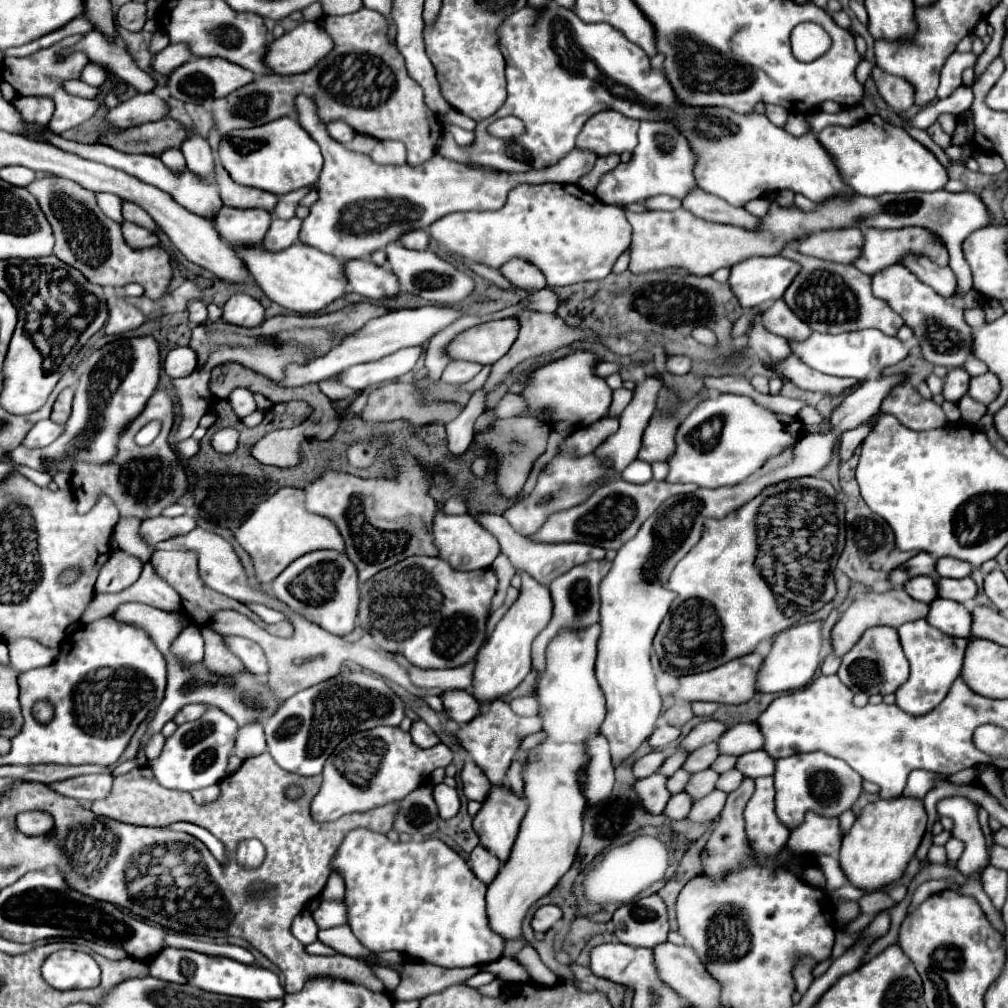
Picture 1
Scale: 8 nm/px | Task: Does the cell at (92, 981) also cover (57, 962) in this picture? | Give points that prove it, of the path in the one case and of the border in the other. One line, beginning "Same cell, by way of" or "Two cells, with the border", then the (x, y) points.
Same cell, by way of (75, 970)

